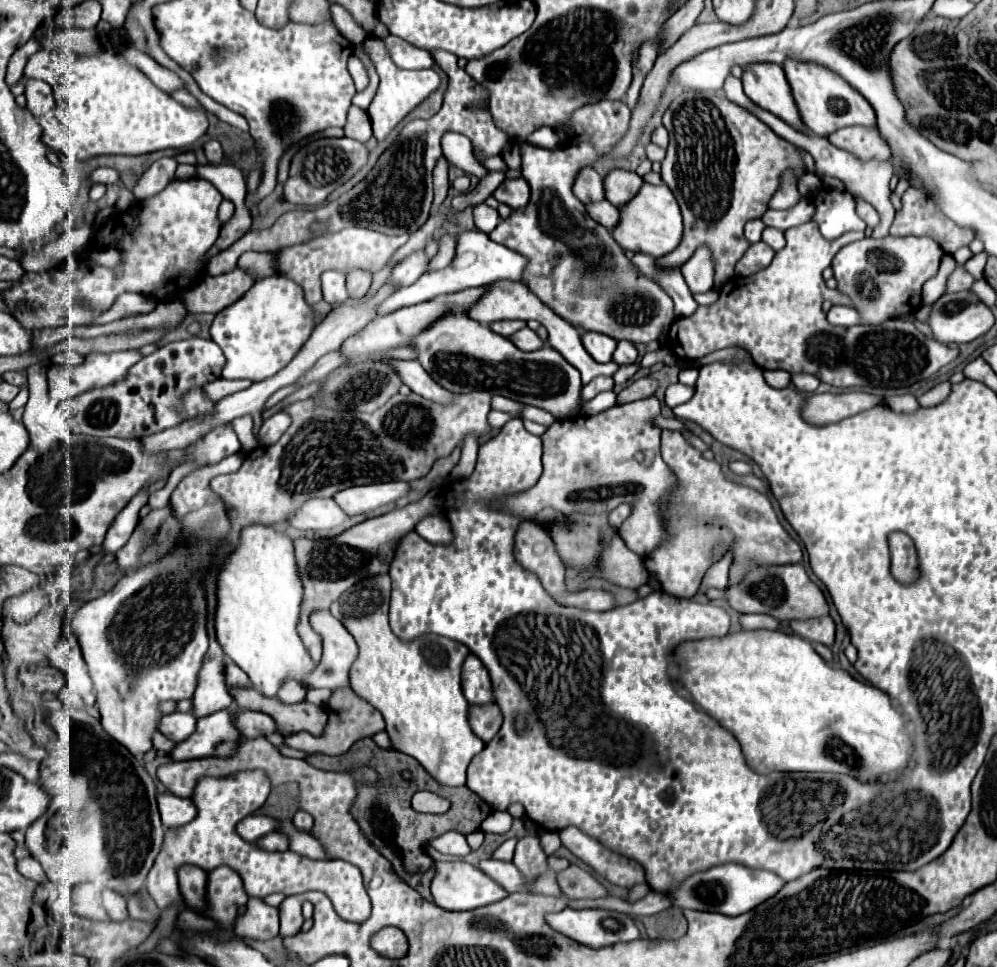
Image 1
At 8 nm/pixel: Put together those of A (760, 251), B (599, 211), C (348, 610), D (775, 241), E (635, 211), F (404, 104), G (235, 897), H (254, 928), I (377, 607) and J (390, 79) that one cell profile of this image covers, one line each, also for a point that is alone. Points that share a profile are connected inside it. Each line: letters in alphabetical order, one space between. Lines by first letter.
A
B
C I
D
E
F J
G
H

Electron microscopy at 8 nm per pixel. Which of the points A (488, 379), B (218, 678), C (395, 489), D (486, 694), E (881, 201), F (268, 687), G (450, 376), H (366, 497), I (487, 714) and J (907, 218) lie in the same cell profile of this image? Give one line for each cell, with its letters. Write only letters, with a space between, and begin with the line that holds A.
A G
B
C H
D
E
F
I
J

